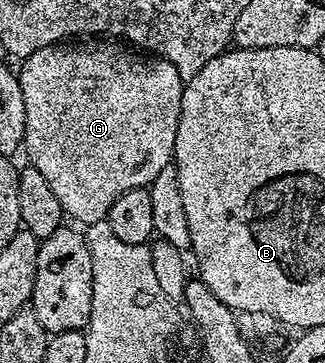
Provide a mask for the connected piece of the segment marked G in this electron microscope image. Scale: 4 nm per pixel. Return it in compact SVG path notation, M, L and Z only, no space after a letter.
M68 39L63 43L44 45L36 49L29 57L23 58L19 66L18 76L22 87L22 99L26 103L26 131L24 132L23 148L28 149L27 160L42 175L46 175L46 183L50 183L50 191L54 191L58 203L62 203L65 214L76 221L102 221L107 218L110 207L122 191L142 189L151 185L154 175L162 171L162 167L173 164L178 135L178 115L182 111L182 95L184 94L185 78L181 77L178 67L167 61L165 57L145 55L127 44L116 39Z

